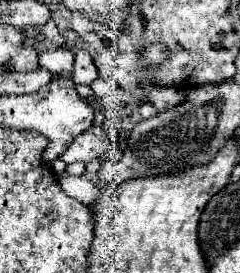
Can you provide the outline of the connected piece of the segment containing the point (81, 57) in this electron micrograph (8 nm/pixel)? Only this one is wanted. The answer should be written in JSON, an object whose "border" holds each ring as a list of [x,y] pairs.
{"border":[[[72,48],[72,52],[74,52],[76,60],[74,60],[74,70],[70,74],[70,80],[74,82],[74,86],[92,84],[98,78],[98,72],[96,72],[96,66],[92,64],[90,54],[84,50],[78,50],[78,48]]]}

